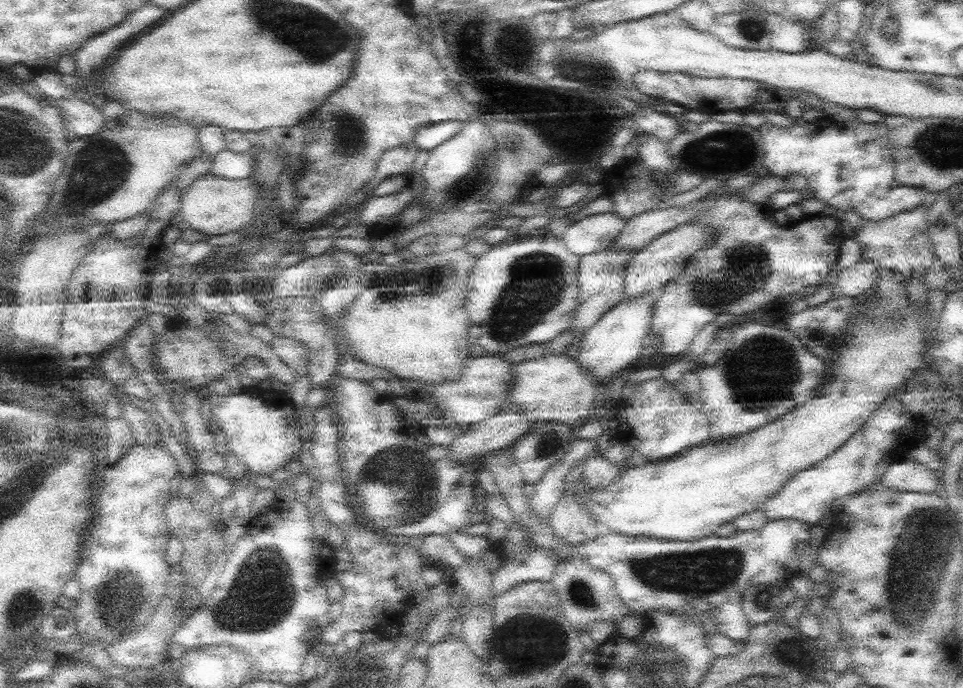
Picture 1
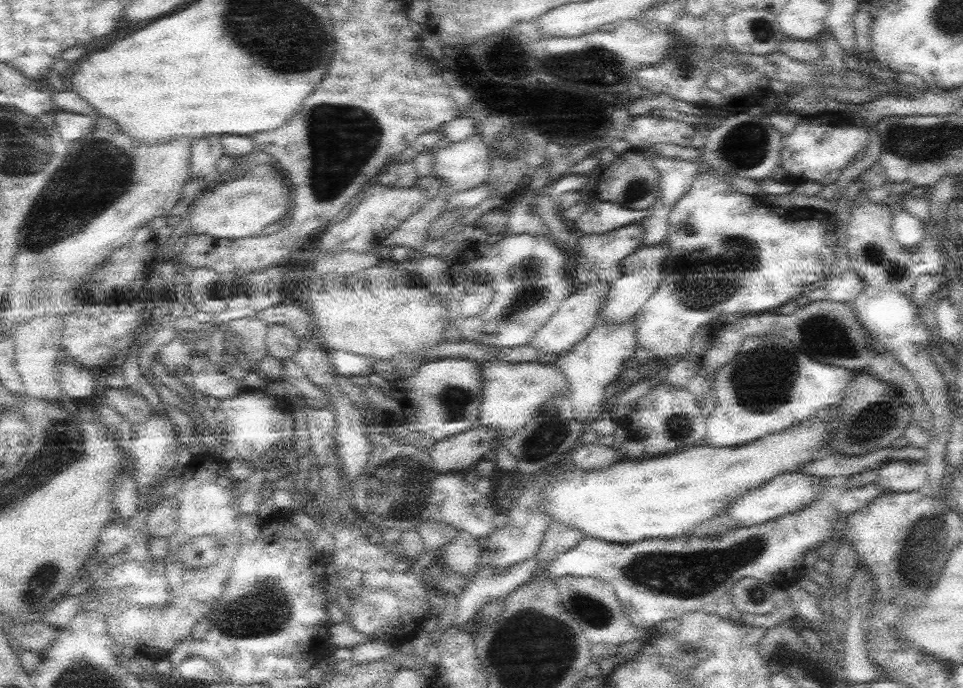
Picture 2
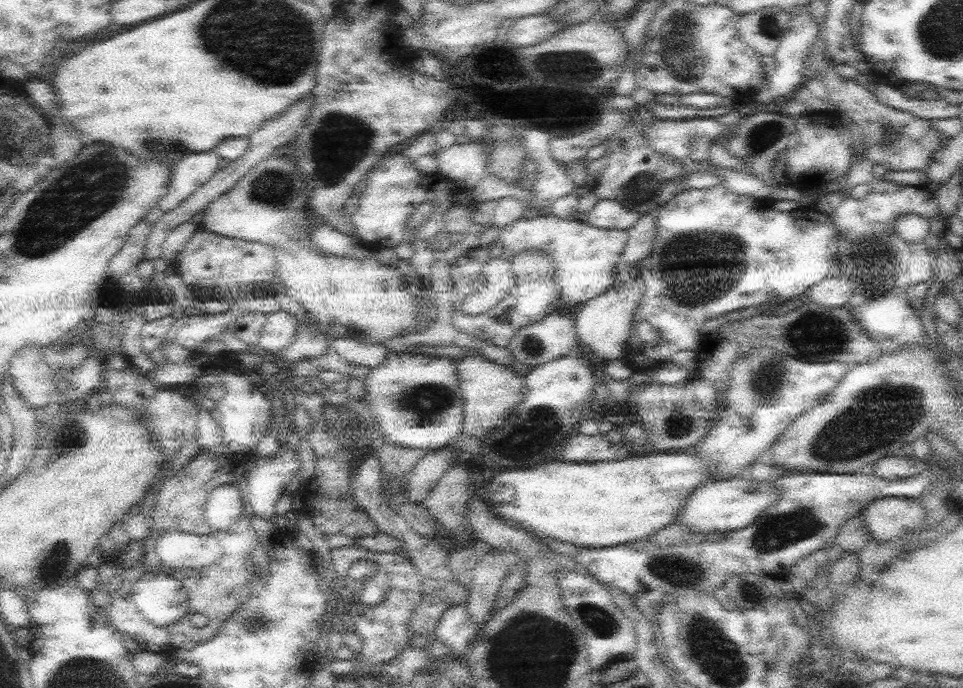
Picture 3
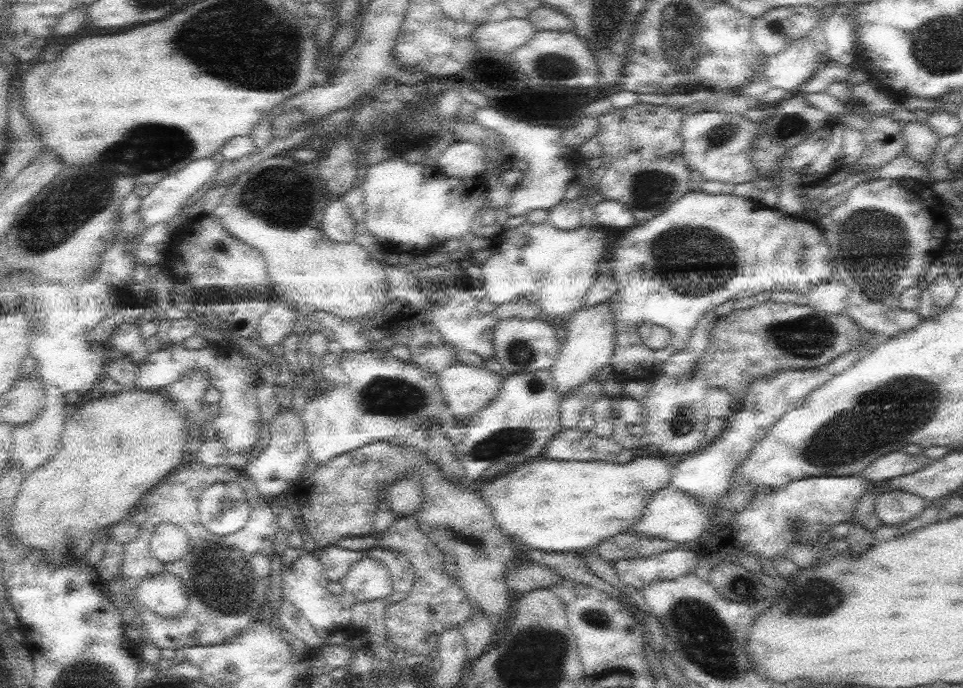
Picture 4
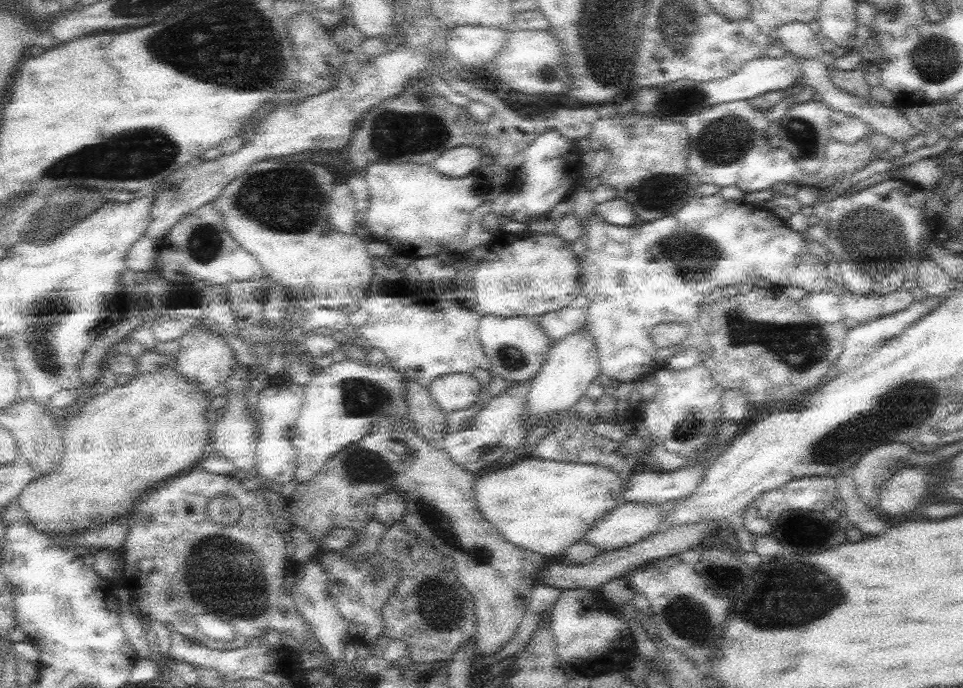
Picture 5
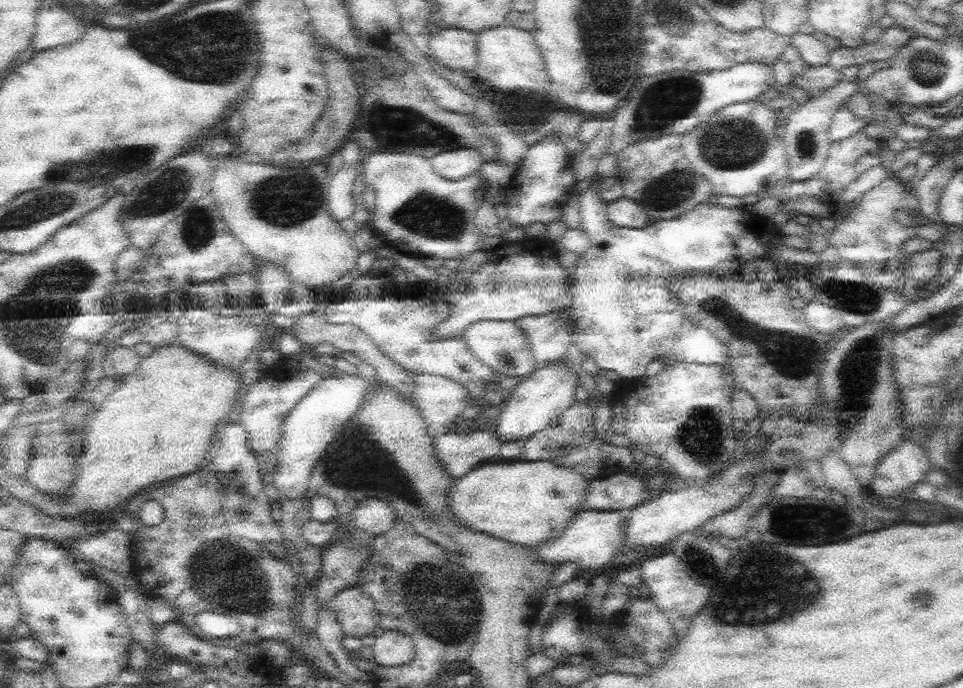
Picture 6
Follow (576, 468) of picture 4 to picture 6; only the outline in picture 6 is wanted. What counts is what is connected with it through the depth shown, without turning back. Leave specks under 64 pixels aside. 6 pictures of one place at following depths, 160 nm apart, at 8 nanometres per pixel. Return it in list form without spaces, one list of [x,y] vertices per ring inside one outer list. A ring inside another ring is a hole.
[[[550,460],[535,462],[512,462],[512,464],[488,464],[454,480],[450,487],[448,508],[456,516],[460,524],[474,531],[487,532],[502,540],[525,547],[534,547],[550,540],[552,536],[562,536],[566,525],[581,512],[580,505],[586,500],[586,489],[590,481],[584,474],[574,472],[572,468],[564,468]]]

